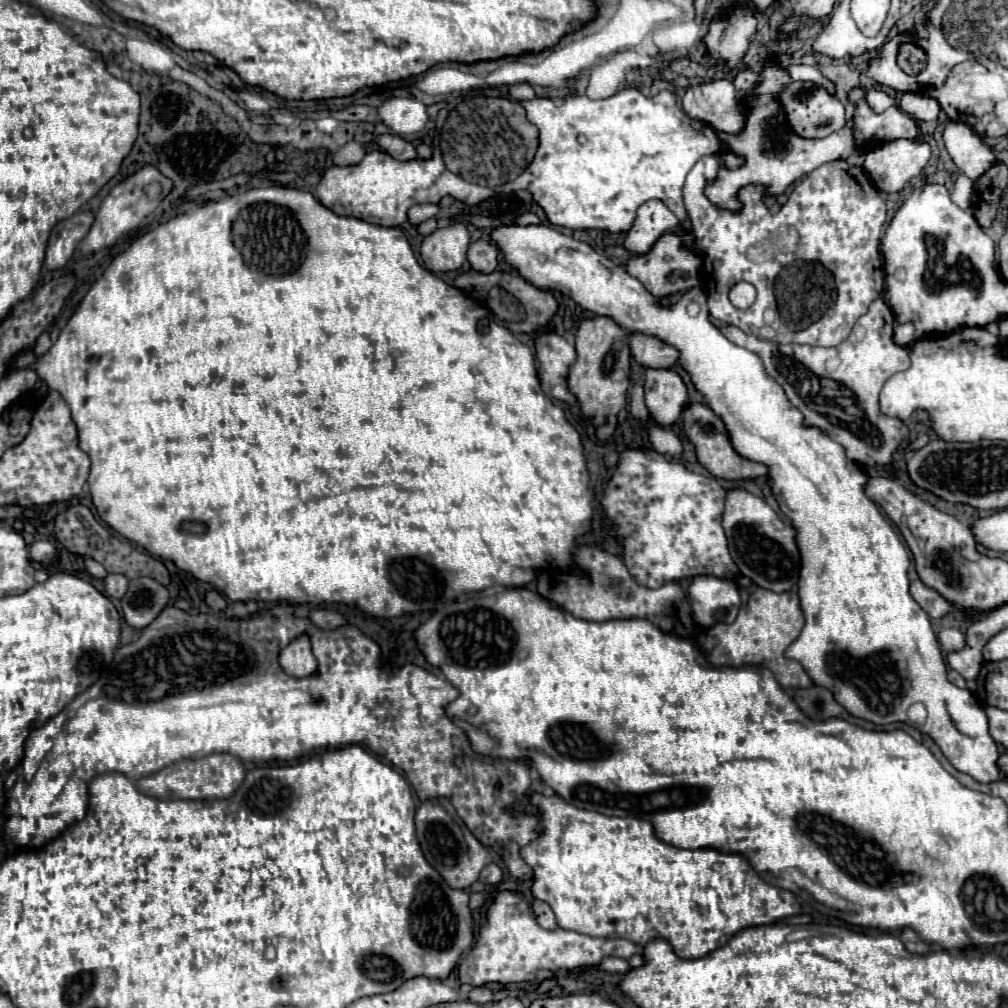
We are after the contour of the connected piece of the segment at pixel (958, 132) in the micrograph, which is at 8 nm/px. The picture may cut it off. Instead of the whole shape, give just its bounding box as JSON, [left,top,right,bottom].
[943,123,997,181]

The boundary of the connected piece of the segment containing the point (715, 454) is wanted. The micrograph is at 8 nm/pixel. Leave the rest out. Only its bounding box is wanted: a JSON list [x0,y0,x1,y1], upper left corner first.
[683,403,767,479]

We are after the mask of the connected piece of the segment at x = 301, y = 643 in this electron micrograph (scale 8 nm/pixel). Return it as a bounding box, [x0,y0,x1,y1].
[279,635,317,679]

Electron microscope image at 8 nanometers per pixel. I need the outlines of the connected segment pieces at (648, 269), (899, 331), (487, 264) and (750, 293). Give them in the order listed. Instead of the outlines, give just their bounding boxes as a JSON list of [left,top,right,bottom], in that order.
[[625,231,701,299],[893,323,915,347],[467,241,497,273],[729,281,755,309]]

